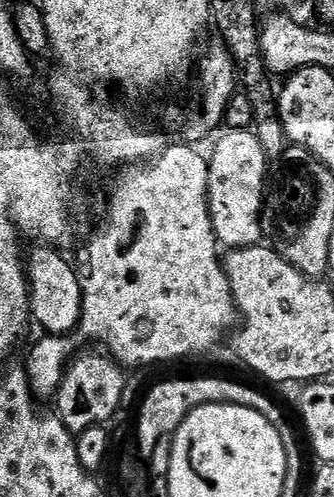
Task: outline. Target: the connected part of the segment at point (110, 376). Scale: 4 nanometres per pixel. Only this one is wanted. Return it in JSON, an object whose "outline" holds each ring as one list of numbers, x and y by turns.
{"outline":[[103,353,79,354,69,361,64,379,60,381,54,395,55,413,66,429,71,430,76,436,83,434,91,426,103,427,108,424,104,422,110,421,115,416,126,386,125,371,111,357]]}

